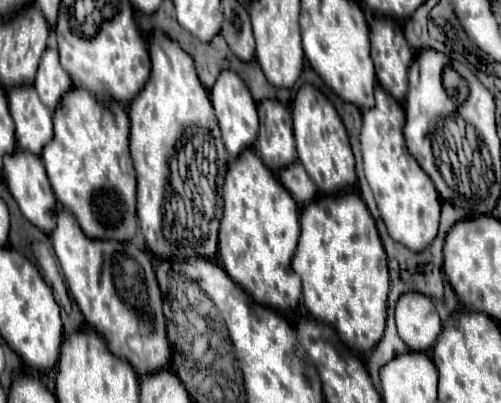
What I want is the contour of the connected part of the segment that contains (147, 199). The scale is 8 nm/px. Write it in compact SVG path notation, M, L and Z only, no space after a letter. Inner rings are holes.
M153 31L149 35L149 55L151 55L151 77L141 89L141 93L129 105L129 119L131 119L131 157L137 171L137 215L141 221L141 231L147 239L147 247L159 255L169 257L171 245L163 237L163 199L165 199L165 185L169 177L169 157L175 149L175 143L181 139L187 127L201 125L211 129L211 135L217 145L217 165L219 165L219 187L225 175L227 151L219 135L217 117L213 113L211 97L205 85L201 83L195 61L187 55L177 41L171 41L163 31Z

